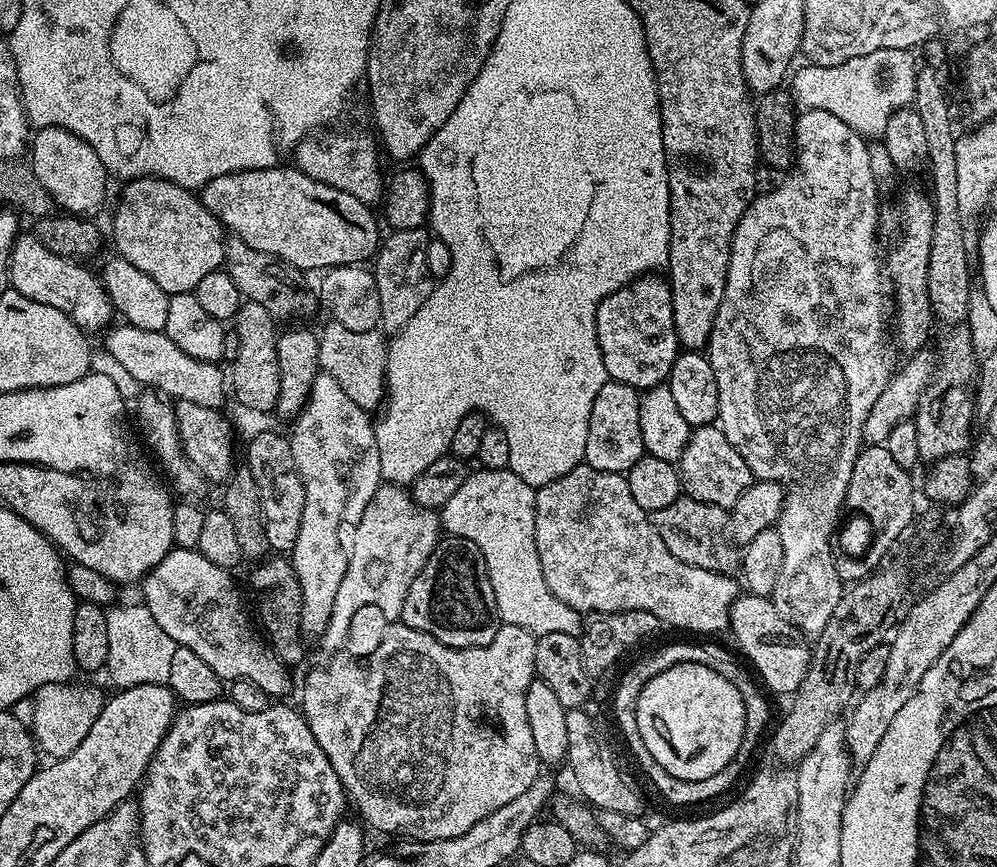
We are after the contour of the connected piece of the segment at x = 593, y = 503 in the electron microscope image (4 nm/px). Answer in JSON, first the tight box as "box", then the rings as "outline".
{"box":[534,462,738,632],"outline":[[[582,462],[570,470],[570,474],[562,474],[562,478],[537,488],[534,539],[546,586],[576,612],[649,612],[660,619],[661,625],[685,628],[688,632],[720,632],[728,628],[728,615],[738,595],[737,581],[678,562],[678,558],[666,550],[666,542],[658,538],[649,513],[634,502],[627,475],[594,470]]]}

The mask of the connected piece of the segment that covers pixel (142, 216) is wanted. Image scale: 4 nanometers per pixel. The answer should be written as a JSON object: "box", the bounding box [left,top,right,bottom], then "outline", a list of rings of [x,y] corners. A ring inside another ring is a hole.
{"box":[112,176,226,293],"outline":[[[143,176],[137,180],[127,181],[120,192],[120,205],[112,216],[112,240],[116,243],[115,251],[130,266],[138,266],[142,274],[150,274],[162,290],[173,292],[195,293],[198,282],[206,274],[221,271],[224,262],[224,245],[226,229],[206,206],[202,206],[195,191],[178,186],[169,180],[157,176]]]}

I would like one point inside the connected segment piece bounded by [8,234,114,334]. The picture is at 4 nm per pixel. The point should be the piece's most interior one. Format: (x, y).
(33, 270)

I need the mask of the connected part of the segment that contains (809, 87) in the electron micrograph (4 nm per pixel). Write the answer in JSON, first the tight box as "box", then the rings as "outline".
{"box":[790,48,918,138],"outline":[[[906,48],[874,50],[874,54],[850,58],[850,62],[829,68],[817,64],[797,67],[790,80],[792,99],[801,109],[826,110],[834,118],[842,118],[846,126],[865,138],[883,137],[891,116],[900,108],[909,107],[915,98],[918,60],[912,55]]]}

